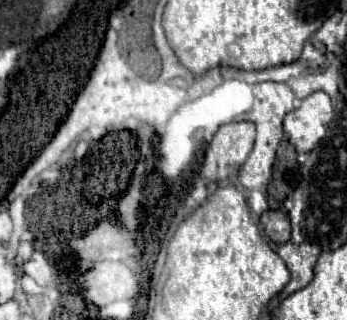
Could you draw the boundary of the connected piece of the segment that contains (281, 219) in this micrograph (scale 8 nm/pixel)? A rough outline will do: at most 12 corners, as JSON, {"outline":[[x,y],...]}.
{"outline":[[266,210],[260,222],[272,242],[290,240],[290,218],[282,210]]}

